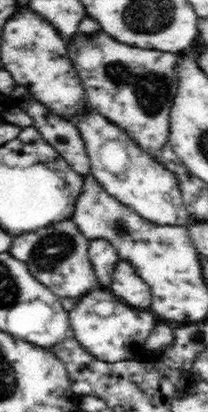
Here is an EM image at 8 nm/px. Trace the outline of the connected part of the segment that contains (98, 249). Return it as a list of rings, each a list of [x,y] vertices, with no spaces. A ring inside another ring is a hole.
[[[93,239],[89,241],[88,255],[100,288],[109,290],[114,267],[119,260],[116,248],[106,239]]]

